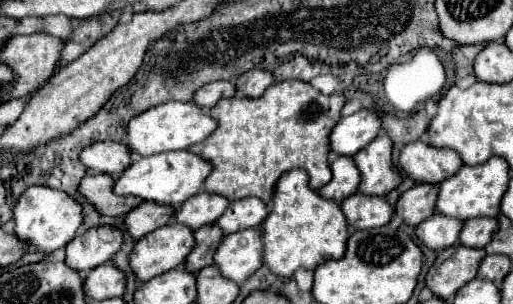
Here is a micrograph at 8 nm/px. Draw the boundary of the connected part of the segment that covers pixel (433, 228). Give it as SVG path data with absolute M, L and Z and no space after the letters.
M435 213L431 219L425 219L423 223L419 223L419 227L415 229L415 235L431 251L443 251L457 243L461 225L463 221L459 219L451 219Z

